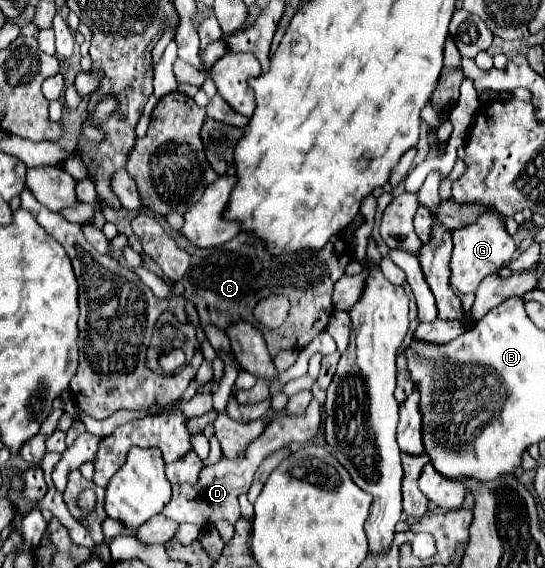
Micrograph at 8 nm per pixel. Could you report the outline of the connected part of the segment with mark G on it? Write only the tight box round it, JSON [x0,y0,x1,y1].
[450,209,516,293]

